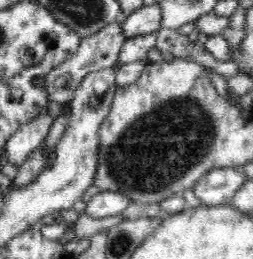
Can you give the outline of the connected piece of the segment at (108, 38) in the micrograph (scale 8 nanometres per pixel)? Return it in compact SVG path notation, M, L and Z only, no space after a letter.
M121 23L116 26L106 26L92 38L82 39L80 46L73 55L70 55L65 62L60 63L54 70L49 71L47 75L35 79L35 84L48 92L50 102L67 104L72 101L77 87L86 75L117 65L119 51L125 42L127 42L127 38L123 34Z

